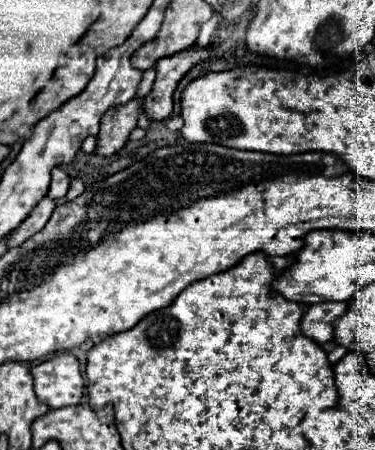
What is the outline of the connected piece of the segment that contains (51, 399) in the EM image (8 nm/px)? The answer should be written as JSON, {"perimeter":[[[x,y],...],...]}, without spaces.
{"perimeter":[[[55,354],[51,360],[33,366],[31,374],[39,400],[47,402],[51,408],[63,408],[81,402],[83,378],[79,372],[79,362],[73,354]]]}

